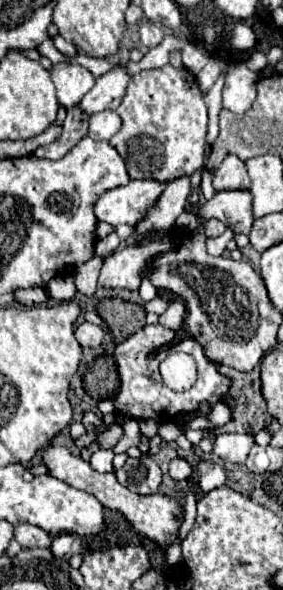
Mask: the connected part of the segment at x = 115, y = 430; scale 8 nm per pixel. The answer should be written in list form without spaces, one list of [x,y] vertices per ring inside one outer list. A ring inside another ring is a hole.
[[[115,423],[115,425],[109,425],[103,433],[99,433],[95,441],[99,443],[101,449],[111,449],[121,437],[123,437],[123,427],[119,423]]]

